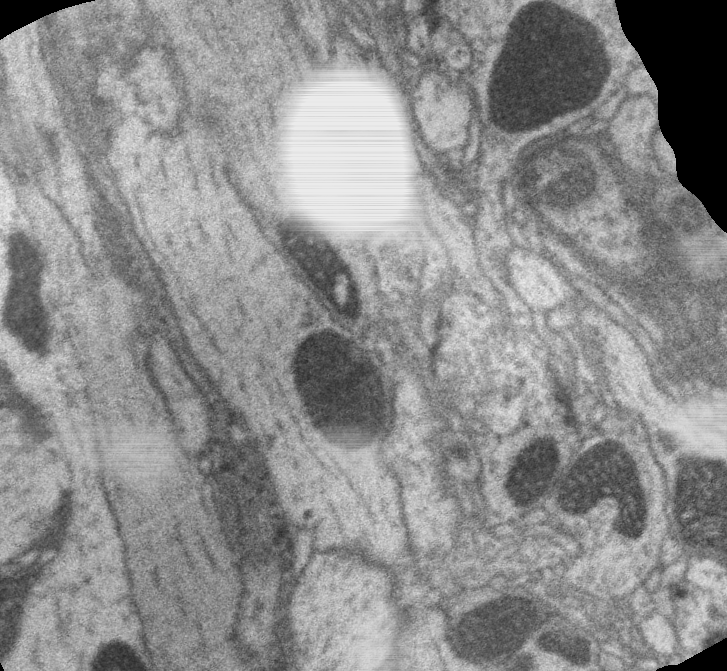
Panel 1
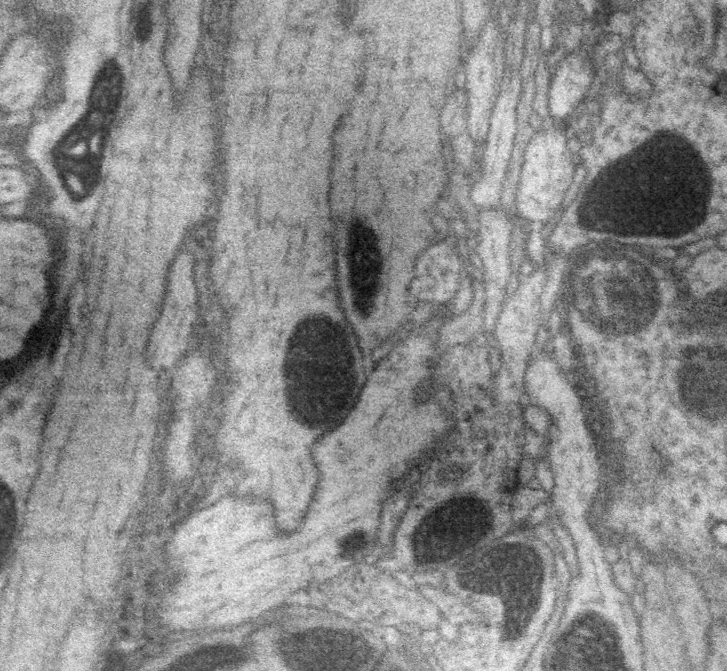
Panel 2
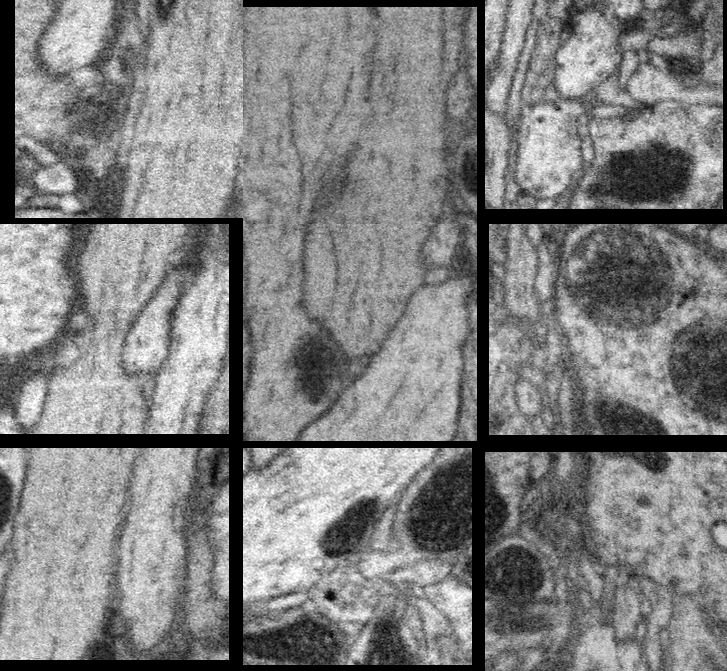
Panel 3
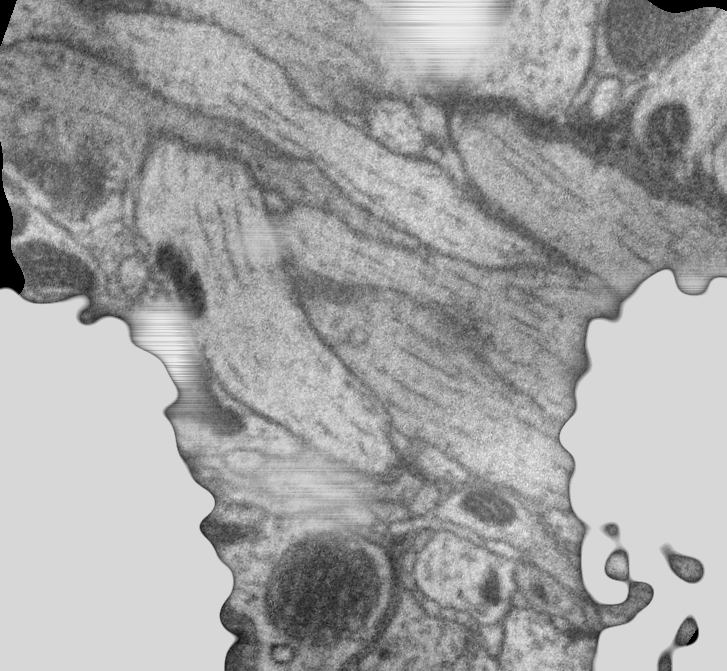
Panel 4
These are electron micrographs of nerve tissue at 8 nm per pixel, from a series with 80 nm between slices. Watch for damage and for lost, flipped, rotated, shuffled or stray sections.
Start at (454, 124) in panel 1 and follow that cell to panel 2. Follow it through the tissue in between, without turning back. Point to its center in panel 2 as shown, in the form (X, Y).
(547, 172)

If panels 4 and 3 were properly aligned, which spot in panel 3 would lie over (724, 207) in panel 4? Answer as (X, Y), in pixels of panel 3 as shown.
(136, 33)

